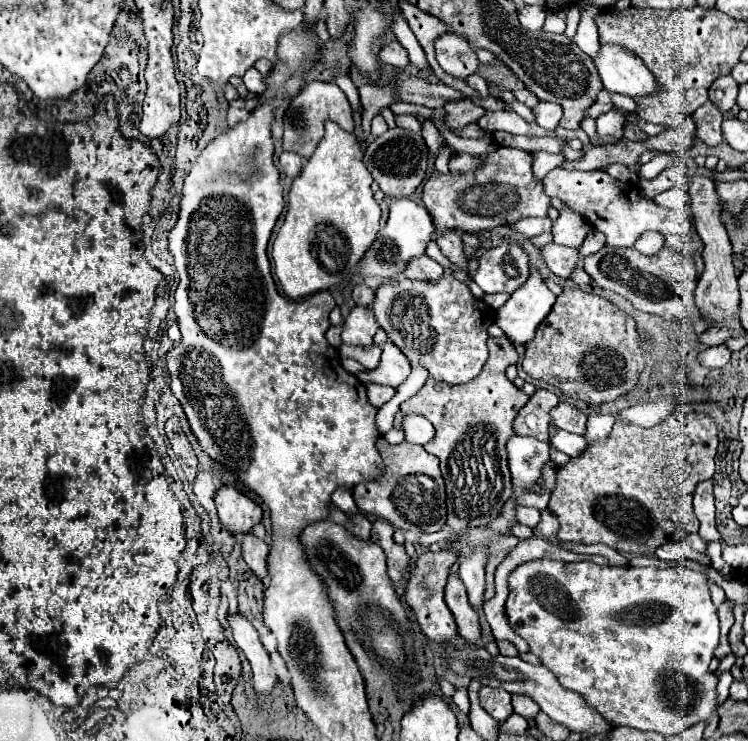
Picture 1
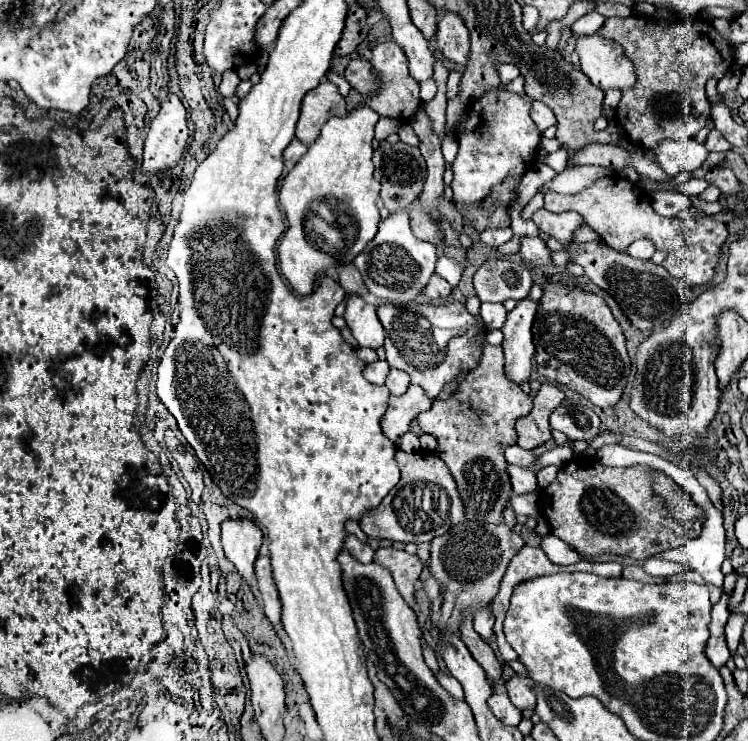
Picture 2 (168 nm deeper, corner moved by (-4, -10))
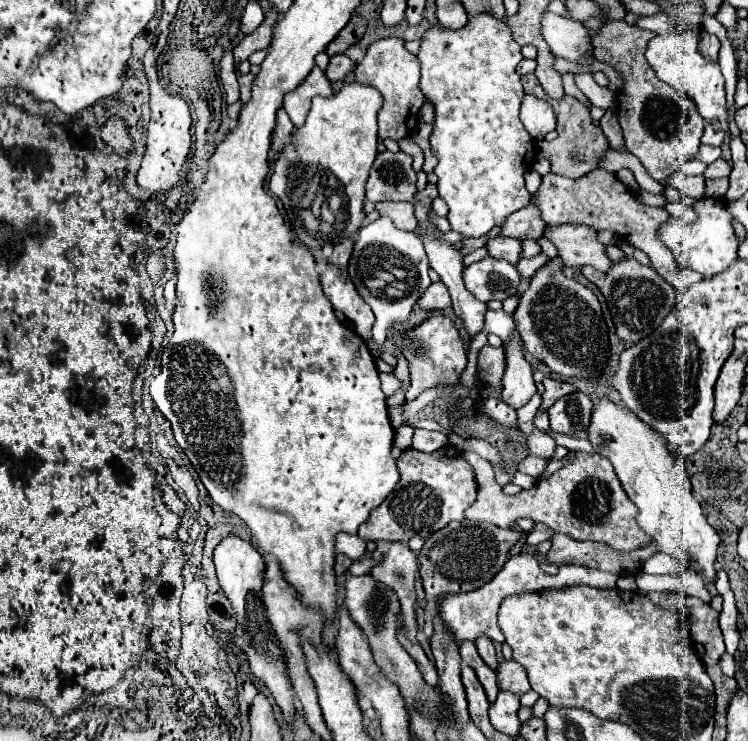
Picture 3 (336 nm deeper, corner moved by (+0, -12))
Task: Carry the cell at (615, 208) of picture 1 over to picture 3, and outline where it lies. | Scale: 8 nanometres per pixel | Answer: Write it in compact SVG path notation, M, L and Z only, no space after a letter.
M598 168L576 180L558 174L548 174L542 178L542 186L532 196L532 200L538 204L544 222L550 226L568 224L568 222L586 224L594 230L610 230L628 244L632 244L634 248L640 248L650 256L652 268L678 290L678 296L682 296L688 290L688 286L704 280L704 276L700 276L698 272L680 270L672 252L664 244L660 244L660 240L656 240L656 232L660 224L664 224L664 220L670 218L668 212L664 208L654 208L638 202L636 196L610 172Z

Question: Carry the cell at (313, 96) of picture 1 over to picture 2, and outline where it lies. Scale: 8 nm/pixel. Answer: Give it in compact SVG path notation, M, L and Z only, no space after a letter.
M322 82L312 92L308 92L300 106L300 118L296 122L296 138L302 138L304 144L316 140L320 126L332 118L332 114L346 114L346 102L338 88L332 82Z

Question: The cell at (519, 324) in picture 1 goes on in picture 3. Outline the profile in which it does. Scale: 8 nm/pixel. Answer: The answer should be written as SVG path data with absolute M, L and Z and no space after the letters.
M516 330L510 334L510 342L504 344L504 350L506 350L506 370L502 376L502 400L518 410L536 394L536 384L532 380L532 366L524 358L522 340Z

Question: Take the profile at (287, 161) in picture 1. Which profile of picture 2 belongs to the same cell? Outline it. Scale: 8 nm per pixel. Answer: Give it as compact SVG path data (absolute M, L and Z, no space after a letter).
M294 138L290 144L288 144L288 148L284 150L284 160L288 162L288 164L296 164L298 160L300 160L300 156L306 152L306 144L304 142L300 142L298 138Z

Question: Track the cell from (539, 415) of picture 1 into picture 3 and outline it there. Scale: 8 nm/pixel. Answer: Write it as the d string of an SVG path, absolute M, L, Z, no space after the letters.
M544 378L544 394L542 394L542 406L540 410L548 410L558 398L566 396L566 394L572 394L574 392L574 386L572 384L566 384L566 382L560 382L560 380L552 380L552 378Z

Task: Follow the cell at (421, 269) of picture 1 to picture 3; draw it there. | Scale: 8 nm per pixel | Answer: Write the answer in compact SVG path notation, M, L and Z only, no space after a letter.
M432 282L428 290L418 300L418 306L424 310L442 310L450 306L450 294L442 282Z

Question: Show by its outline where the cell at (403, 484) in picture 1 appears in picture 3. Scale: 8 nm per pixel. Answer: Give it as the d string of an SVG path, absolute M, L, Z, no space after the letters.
M446 446L432 454L408 448L396 464L400 470L400 482L394 492L370 512L370 518L358 530L360 538L374 542L408 542L412 536L428 538L452 520L464 520L464 510L476 500L476 480L472 466L458 448Z

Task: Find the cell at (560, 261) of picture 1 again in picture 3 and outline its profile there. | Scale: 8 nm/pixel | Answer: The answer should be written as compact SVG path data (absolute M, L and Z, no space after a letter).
M494 238L488 242L488 252L492 258L502 258L510 264L518 264L522 258L522 240L516 238Z

